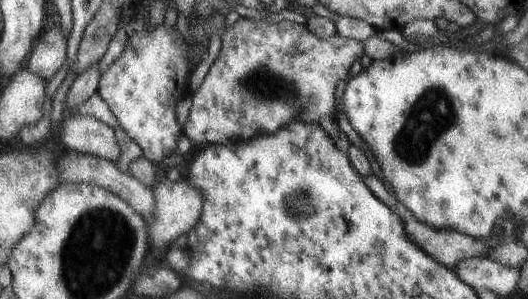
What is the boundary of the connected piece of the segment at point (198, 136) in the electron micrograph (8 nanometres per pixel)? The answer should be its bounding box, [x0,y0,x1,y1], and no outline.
[182,18,364,150]

